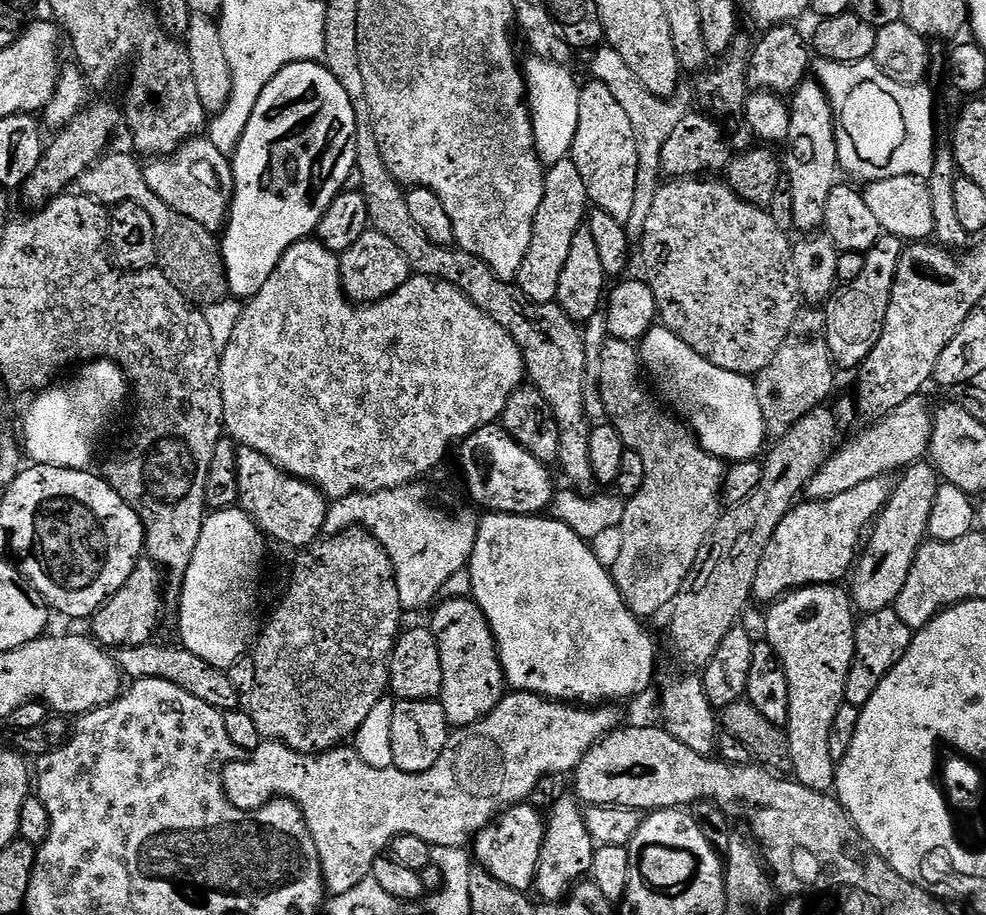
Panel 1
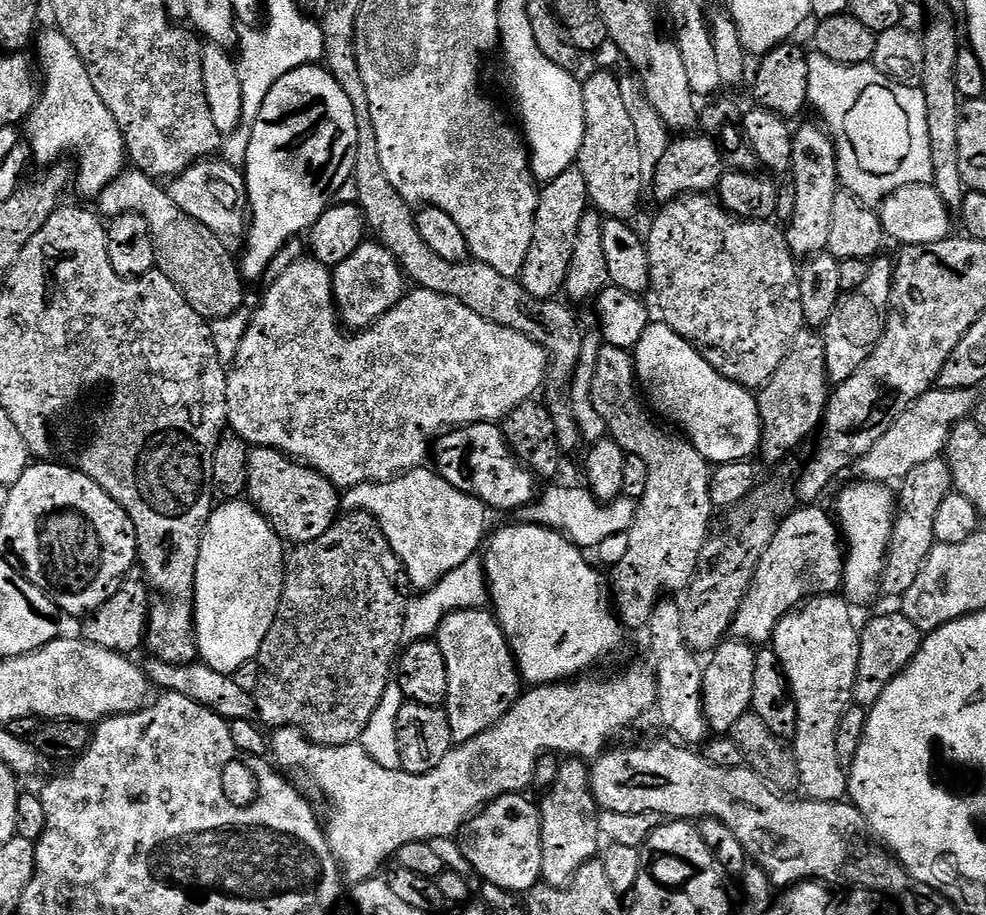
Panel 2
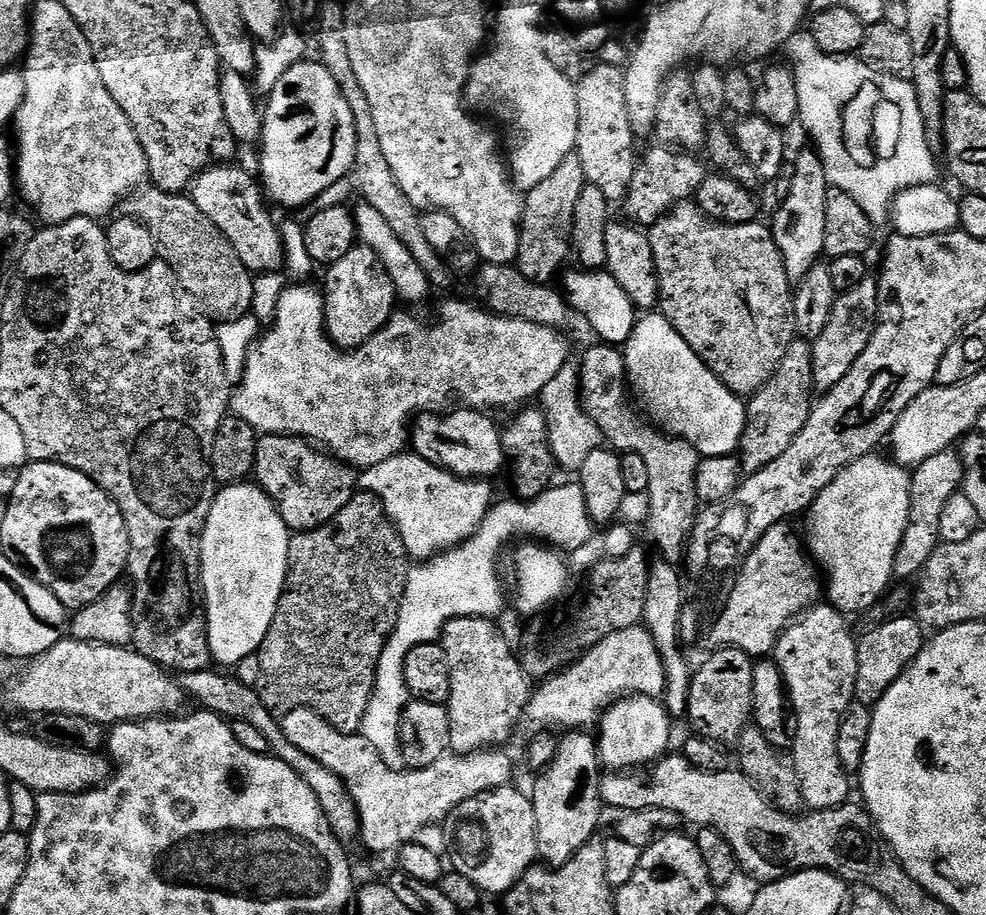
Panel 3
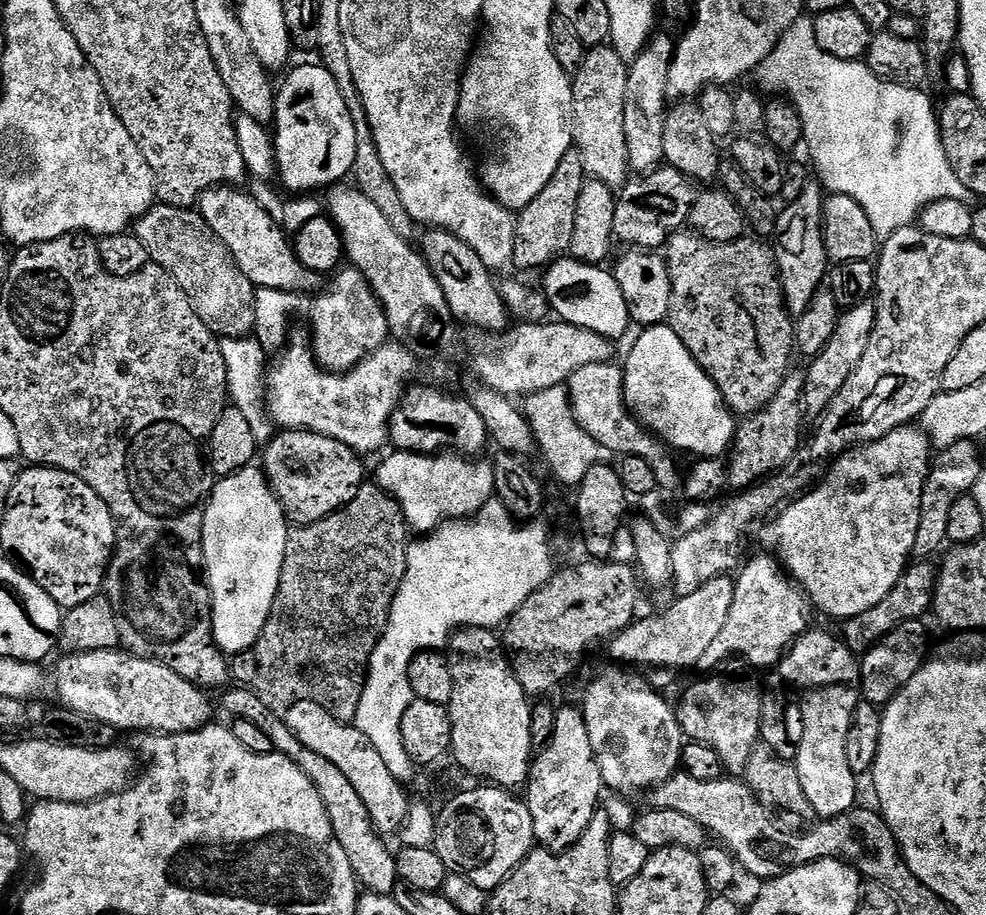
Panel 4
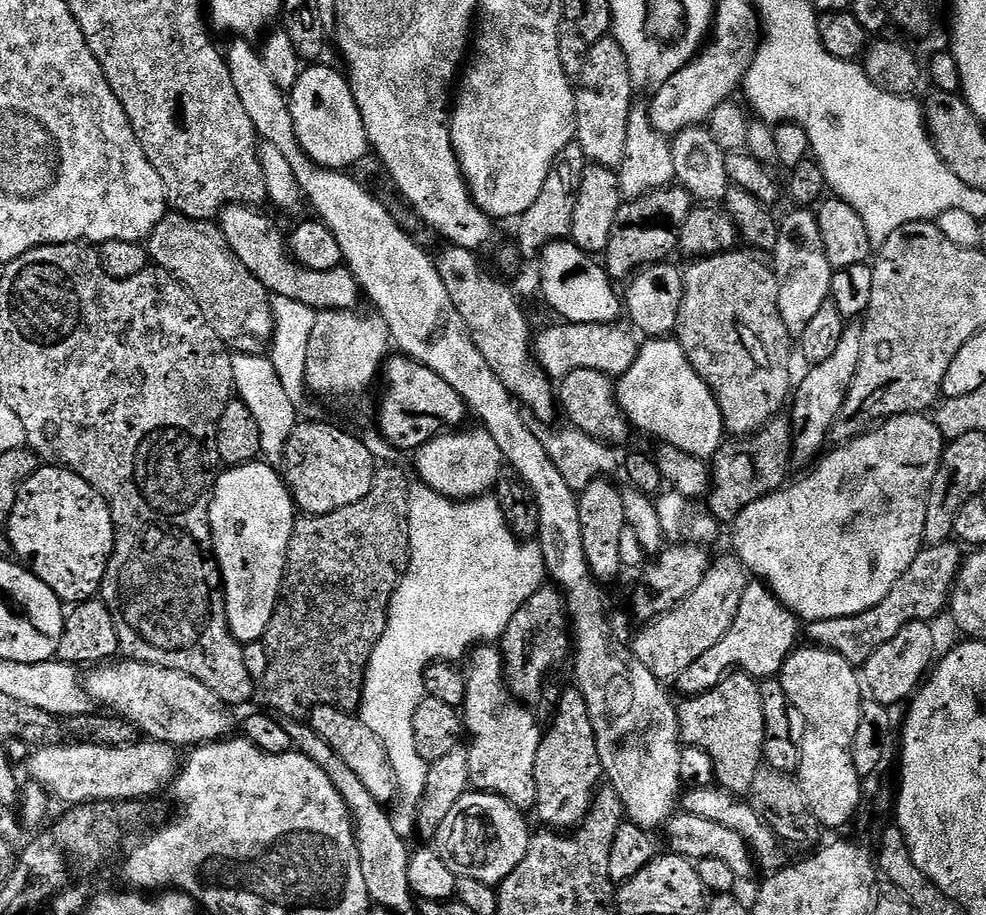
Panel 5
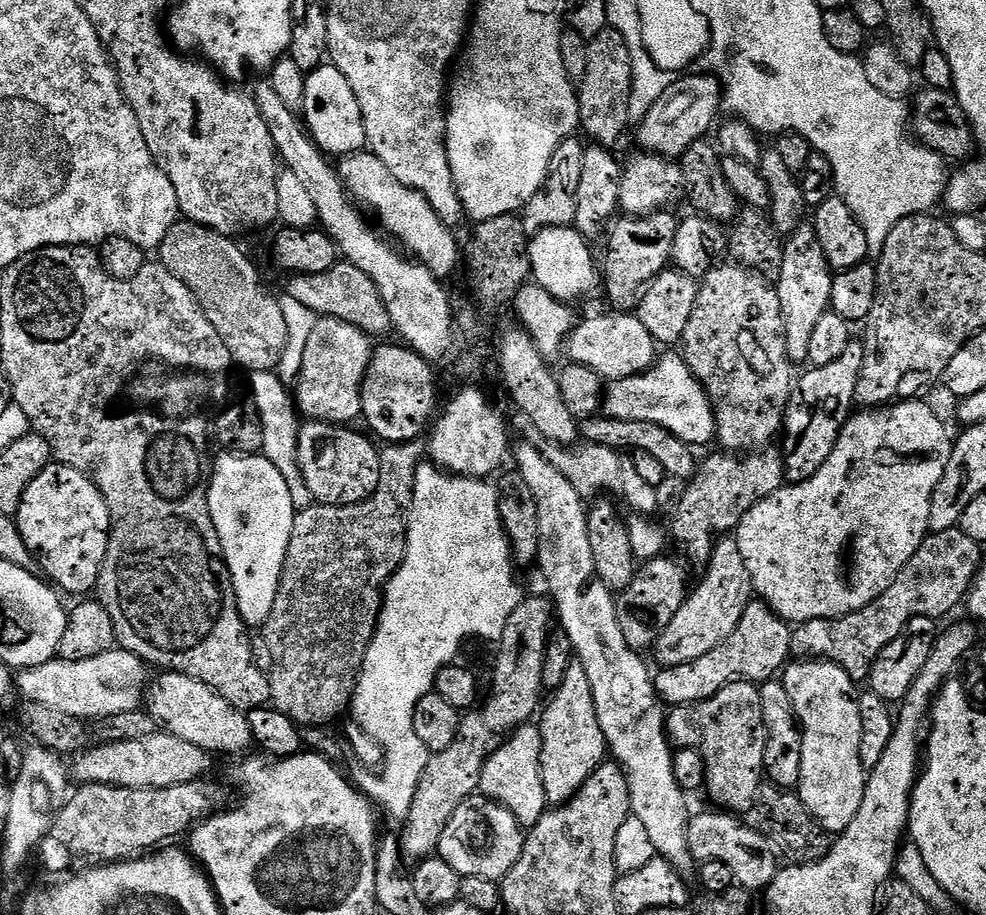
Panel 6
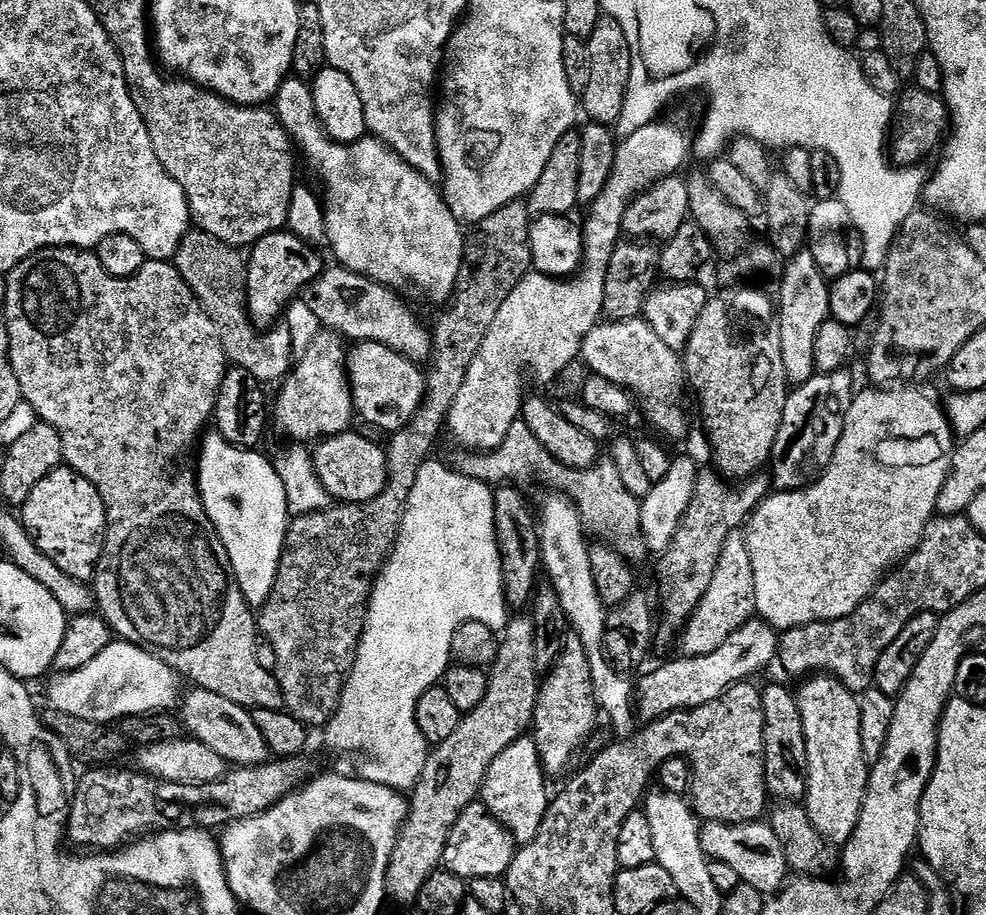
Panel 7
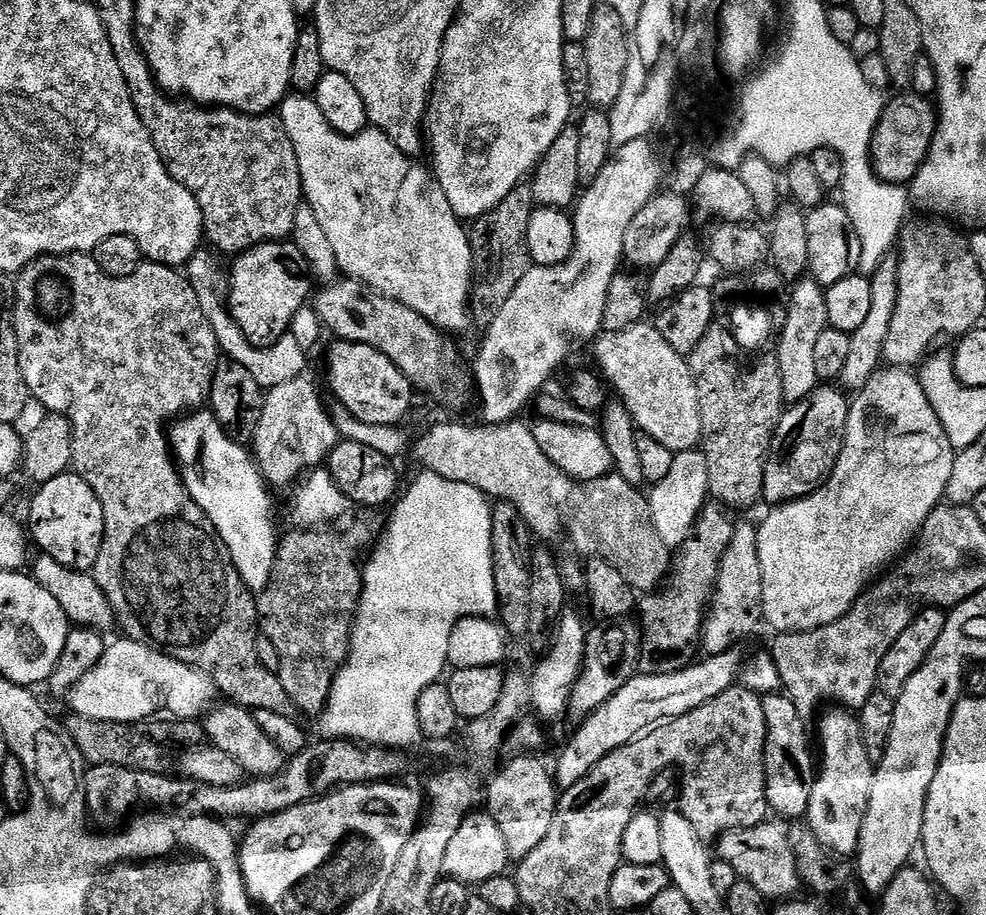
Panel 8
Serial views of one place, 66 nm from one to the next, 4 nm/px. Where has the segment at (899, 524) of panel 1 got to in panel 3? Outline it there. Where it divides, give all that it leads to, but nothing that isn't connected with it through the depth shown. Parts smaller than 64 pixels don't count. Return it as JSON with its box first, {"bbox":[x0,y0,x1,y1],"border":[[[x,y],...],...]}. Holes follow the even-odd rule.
{"bbox":[895,450,964,581],"border":[[[949,450],[942,454],[934,454],[934,458],[926,458],[926,462],[915,465],[912,472],[912,493],[910,502],[910,522],[906,526],[906,534],[902,538],[902,546],[898,546],[896,555],[895,575],[904,580],[911,581],[923,572],[926,562],[940,547],[938,534],[938,521],[942,518],[942,510],[946,502],[955,492],[961,491],[964,483],[964,463],[960,461],[959,451]],[[912,576],[912,577],[911,577]]]}

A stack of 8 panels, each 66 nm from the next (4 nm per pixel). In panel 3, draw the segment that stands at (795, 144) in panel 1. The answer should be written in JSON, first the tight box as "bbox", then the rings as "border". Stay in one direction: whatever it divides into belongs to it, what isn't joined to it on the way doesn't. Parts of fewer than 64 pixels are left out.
{"bbox":[771,150,830,282],"border":[[[815,150],[804,152],[796,160],[796,169],[792,172],[792,185],[788,188],[788,197],[784,205],[776,212],[776,221],[771,221],[772,237],[786,262],[786,274],[794,282],[803,281],[813,266],[824,256],[826,246],[826,198],[830,185],[826,178],[826,166],[822,162],[820,153]]]}

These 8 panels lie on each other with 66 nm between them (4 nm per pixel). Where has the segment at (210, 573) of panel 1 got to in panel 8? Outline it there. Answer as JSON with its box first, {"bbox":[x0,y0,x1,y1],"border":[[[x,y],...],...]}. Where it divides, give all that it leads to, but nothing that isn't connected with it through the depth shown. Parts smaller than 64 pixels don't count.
{"bbox":[170,410,278,594],"border":[[[196,410],[177,419],[170,428],[170,448],[188,492],[214,522],[242,582],[253,594],[263,592],[274,570],[278,532],[276,536],[273,493],[253,453],[224,433],[211,410]]]}

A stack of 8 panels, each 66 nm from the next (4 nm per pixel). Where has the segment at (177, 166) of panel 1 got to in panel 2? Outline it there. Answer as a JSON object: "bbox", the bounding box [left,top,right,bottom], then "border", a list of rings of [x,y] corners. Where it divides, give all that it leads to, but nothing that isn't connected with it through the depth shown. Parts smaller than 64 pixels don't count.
{"bbox":[167,158,248,242],"border":[[[205,158],[190,165],[169,184],[172,185],[167,185],[168,196],[182,210],[186,210],[190,218],[202,222],[202,226],[206,226],[206,230],[210,230],[219,240],[233,242],[245,235],[248,191],[243,171],[237,165],[228,164],[222,158]]]}

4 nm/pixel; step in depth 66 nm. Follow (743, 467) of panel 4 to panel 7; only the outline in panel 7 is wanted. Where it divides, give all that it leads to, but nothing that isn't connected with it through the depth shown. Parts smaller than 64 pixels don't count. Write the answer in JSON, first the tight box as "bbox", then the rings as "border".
{"bbox":[658,470,772,637],"border":[[[715,470],[697,471],[690,506],[677,526],[669,548],[659,557],[664,613],[658,616],[658,624],[660,620],[666,635],[675,637],[683,633],[684,625],[700,605],[706,590],[710,590],[710,581],[714,578],[714,570],[718,570],[718,558],[722,558],[722,546],[726,546],[726,538],[747,525],[748,517],[762,501],[768,499],[772,491],[772,477],[768,474],[757,474],[749,480],[733,482],[724,479]]]}

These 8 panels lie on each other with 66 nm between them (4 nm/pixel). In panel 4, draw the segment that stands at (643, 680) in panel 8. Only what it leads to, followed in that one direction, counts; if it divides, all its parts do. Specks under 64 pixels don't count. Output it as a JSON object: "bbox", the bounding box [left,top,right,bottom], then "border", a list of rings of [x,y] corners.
{"bbox":[698,555,814,674],"border":[[[763,555],[754,557],[752,561],[749,559],[739,569],[735,577],[734,606],[730,606],[722,634],[718,634],[718,638],[714,638],[713,644],[706,649],[706,654],[702,654],[698,665],[701,673],[711,674],[733,658],[743,660],[756,670],[775,669],[793,642],[809,631],[811,624],[808,623],[814,617],[811,600],[784,571],[775,555]]]}

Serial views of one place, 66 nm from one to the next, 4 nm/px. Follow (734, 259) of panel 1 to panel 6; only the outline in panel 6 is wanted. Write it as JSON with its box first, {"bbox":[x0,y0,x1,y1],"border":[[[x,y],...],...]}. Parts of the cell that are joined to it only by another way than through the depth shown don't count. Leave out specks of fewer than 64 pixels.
{"bbox":[682,262,794,454],"border":[[[728,262],[721,266],[713,266],[699,281],[700,289],[696,298],[694,312],[690,314],[690,320],[686,322],[684,339],[682,341],[682,355],[687,362],[688,368],[694,374],[694,378],[704,387],[708,395],[708,401],[712,407],[712,413],[716,419],[716,440],[721,449],[732,454],[747,454],[757,450],[763,450],[773,443],[772,440],[781,435],[784,426],[784,415],[788,409],[788,403],[792,397],[794,387],[794,365],[788,358],[786,350],[786,330],[782,326],[782,310],[778,302],[778,294],[775,287],[765,278],[758,275],[752,268],[744,268],[738,263]]]}

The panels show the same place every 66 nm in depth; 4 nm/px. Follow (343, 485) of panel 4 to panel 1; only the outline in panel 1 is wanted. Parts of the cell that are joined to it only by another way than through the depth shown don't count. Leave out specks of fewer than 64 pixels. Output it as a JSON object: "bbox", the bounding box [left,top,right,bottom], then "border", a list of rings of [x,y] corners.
{"bbox":[237,447,329,550],"border":[[[241,447],[237,451],[237,482],[239,507],[260,527],[265,537],[303,550],[319,541],[324,532],[329,501],[319,488],[284,472],[258,450]]]}

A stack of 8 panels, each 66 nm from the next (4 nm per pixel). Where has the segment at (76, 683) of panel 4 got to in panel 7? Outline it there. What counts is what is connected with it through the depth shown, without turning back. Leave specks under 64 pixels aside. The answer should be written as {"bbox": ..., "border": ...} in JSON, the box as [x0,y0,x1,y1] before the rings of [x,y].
{"bbox":[178,687,268,768],"border":[[[193,687],[191,691],[189,696],[187,693],[183,697],[178,712],[185,733],[191,739],[210,746],[214,754],[222,754],[222,758],[232,766],[251,768],[253,764],[268,763],[268,747],[262,738],[262,730],[254,726],[254,718],[249,709],[238,706],[238,702],[230,702],[230,698],[222,698],[222,694],[214,694],[208,688]]]}

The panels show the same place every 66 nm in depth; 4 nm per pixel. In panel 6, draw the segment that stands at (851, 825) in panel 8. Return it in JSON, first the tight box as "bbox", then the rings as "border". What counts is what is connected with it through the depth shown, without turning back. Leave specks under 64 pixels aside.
{"bbox":[782,659,866,834],"border":[[[801,659],[800,664],[789,663],[782,672],[782,683],[786,686],[786,694],[790,694],[790,702],[796,711],[796,719],[800,725],[802,738],[802,774],[798,785],[801,802],[810,810],[810,814],[829,834],[839,834],[854,822],[864,797],[866,769],[862,766],[862,758],[858,754],[858,746],[862,744],[862,714],[858,714],[858,688],[838,666],[829,660]]]}

